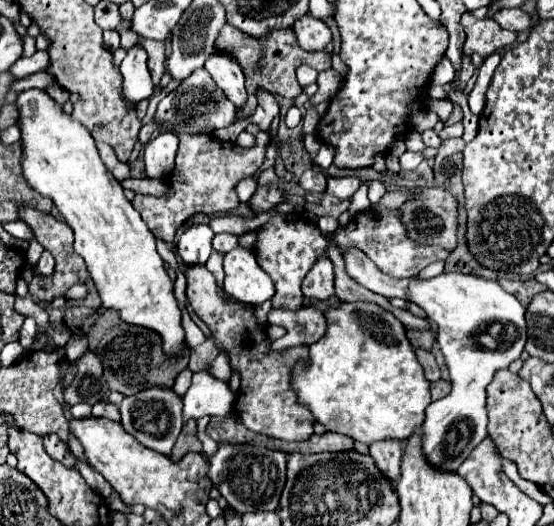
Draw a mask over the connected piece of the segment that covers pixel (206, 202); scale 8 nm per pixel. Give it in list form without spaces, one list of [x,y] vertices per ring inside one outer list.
[[[259,131],[255,135],[255,145],[245,149],[237,143],[227,143],[211,135],[195,135],[195,133],[181,133],[179,135],[179,149],[175,157],[175,169],[171,171],[171,183],[169,191],[161,197],[151,195],[135,195],[133,207],[141,213],[143,221],[149,225],[151,233],[155,237],[167,241],[173,245],[175,231],[193,215],[205,213],[205,215],[221,215],[229,213],[239,205],[235,185],[255,175],[257,169],[263,165],[265,149],[269,145],[269,135]]]

